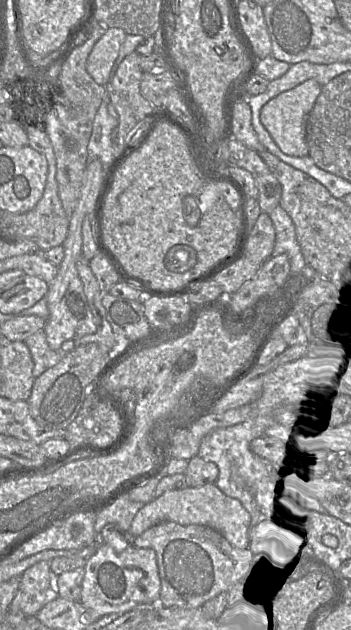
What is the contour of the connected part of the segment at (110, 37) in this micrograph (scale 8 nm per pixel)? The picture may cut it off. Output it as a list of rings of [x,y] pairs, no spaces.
[[[108,28],[94,45],[86,61],[86,70],[97,84],[105,86],[108,83],[126,35],[120,28]]]

